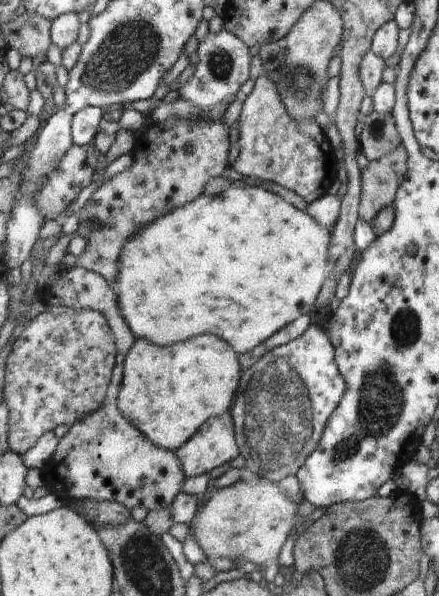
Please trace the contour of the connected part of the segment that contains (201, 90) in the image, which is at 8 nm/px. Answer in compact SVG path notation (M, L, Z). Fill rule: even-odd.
M225 29L217 34L207 32L203 40L199 42L197 67L195 74L187 80L187 83L179 92L180 98L185 98L193 106L200 110L211 110L221 104L236 100L237 94L242 85L249 80L249 69L251 57L249 45L240 40L238 34L226 31Z

